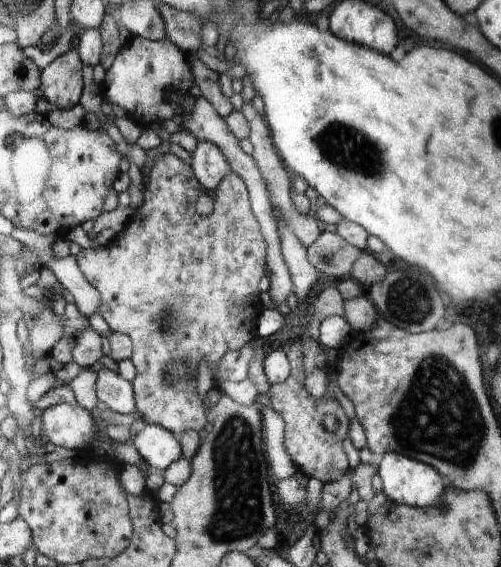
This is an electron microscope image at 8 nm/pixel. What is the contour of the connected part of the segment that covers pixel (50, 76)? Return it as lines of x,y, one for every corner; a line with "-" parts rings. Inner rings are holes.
71,49
56,57
40,72
43,97
58,109
74,107
83,92
82,60
79,51

